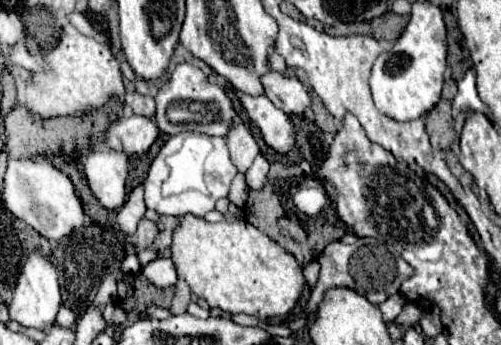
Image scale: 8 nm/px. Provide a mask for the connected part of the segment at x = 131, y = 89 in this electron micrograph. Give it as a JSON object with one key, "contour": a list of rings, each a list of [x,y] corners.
{"contour":[[[126,77],[124,79],[124,85],[126,85],[126,105],[132,109],[132,113],[136,115],[144,115],[144,117],[154,117],[154,109],[156,109],[156,103],[154,103],[154,97],[144,97],[138,93],[136,85],[132,81],[128,81]]]}

